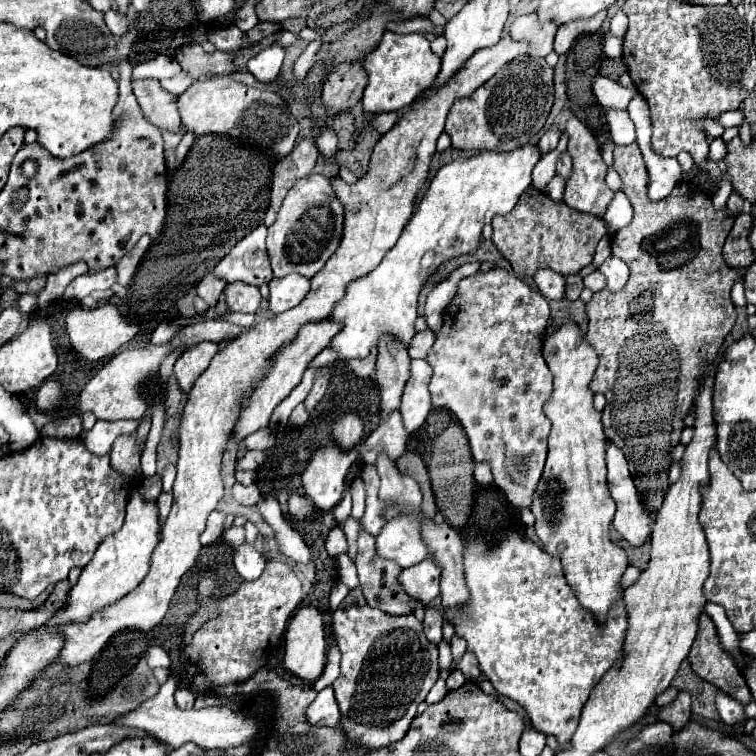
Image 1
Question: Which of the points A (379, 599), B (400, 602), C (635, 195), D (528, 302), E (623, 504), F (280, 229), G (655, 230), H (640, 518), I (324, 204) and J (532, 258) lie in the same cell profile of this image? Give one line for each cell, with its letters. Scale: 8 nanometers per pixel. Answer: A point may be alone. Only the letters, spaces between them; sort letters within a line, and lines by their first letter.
A B
C G
D
E H
F I
J

